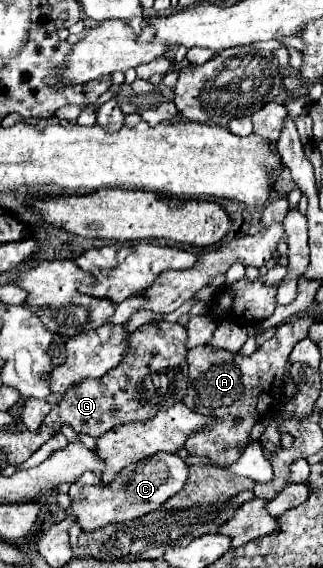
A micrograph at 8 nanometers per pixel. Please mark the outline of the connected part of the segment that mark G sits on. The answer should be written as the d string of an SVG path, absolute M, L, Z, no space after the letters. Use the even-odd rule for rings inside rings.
M149 322L139 326L129 336L129 350L125 352L119 366L109 370L103 378L87 378L73 384L65 392L61 402L49 412L43 424L53 428L61 424L71 424L79 434L101 436L113 426L119 426L121 422L137 422L137 420L145 422L145 418L157 414L157 410L167 402L165 396L159 396L157 392L173 392L173 404L181 402L187 390L185 342L187 342L187 330L181 324ZM167 370L169 370L167 386L153 384L153 378Z

